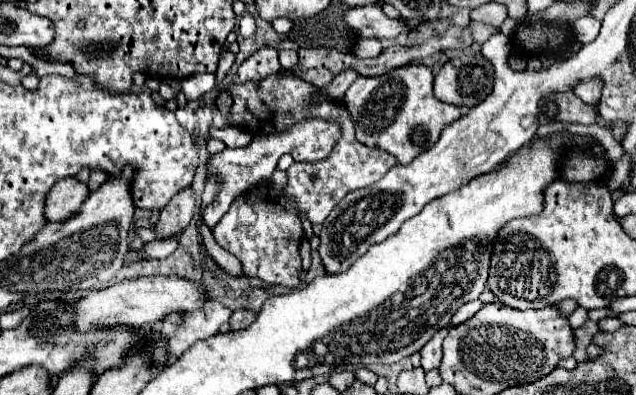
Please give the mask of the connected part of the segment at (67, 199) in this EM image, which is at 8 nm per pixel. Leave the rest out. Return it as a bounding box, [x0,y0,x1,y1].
[46,176,88,222]

